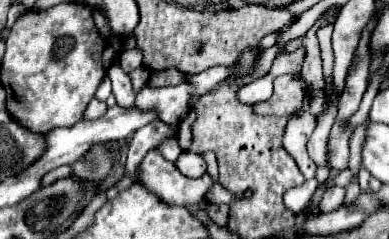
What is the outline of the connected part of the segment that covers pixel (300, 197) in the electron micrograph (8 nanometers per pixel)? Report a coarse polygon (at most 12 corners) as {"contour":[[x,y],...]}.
{"contour":[[305,182],[285,192],[285,206],[301,214],[319,182]]}

